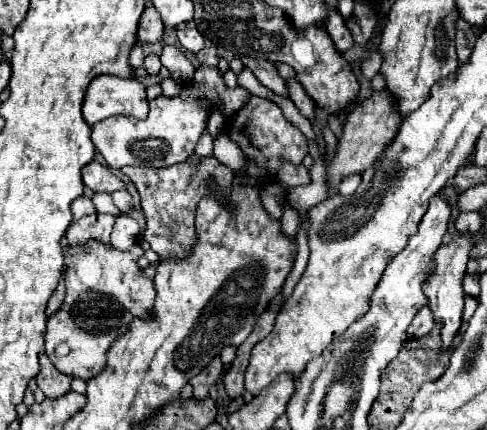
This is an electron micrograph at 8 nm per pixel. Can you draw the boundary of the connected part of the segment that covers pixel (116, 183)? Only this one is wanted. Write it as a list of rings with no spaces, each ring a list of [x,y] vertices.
[[[97,160],[89,162],[87,166],[83,166],[83,182],[93,192],[107,192],[107,194],[111,194],[115,190],[125,188],[123,180],[119,176],[115,176],[111,168],[103,166]]]

